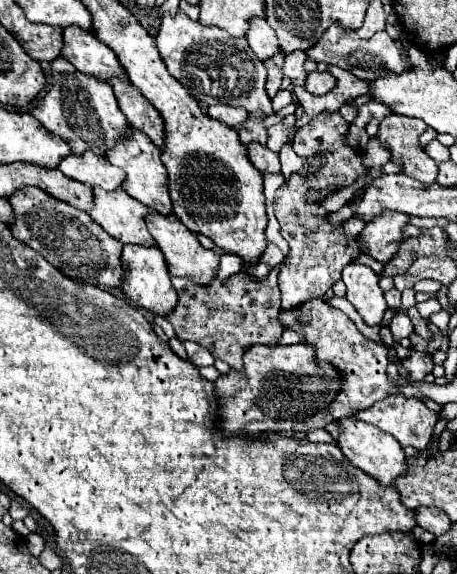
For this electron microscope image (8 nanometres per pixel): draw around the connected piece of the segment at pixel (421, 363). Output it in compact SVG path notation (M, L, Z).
M409 349L409 357L401 359L401 363L407 369L409 379L415 379L415 381L425 379L425 375L429 375L431 369L433 369L431 357L427 353L421 353L421 351L415 351L415 349Z

